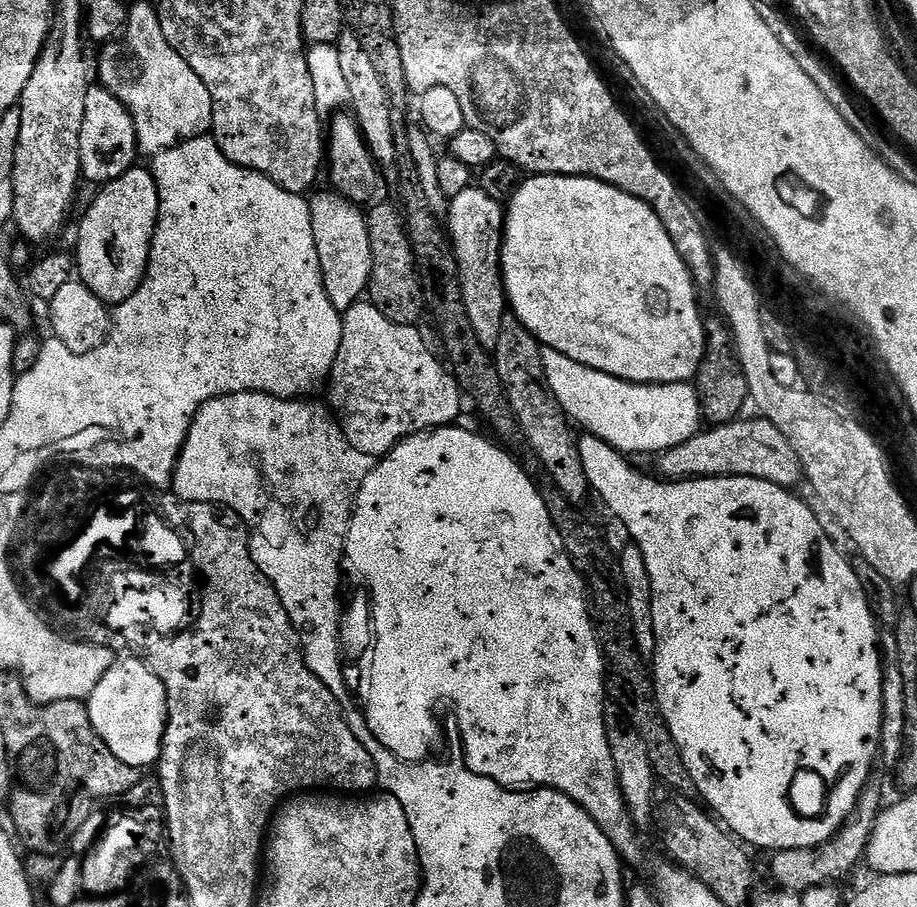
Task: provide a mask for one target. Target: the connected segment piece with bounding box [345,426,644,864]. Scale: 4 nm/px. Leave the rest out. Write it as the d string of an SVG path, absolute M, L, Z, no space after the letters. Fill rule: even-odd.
M445 426L445 427L442 427L442 428L438 428L438 429L435 429L435 430L429 430L429 431L427 431L427 432L418 432L418 433L416 433L416 435L415 435L415 436L408 436L408 437L407 437L407 438L405 438L405 440L401 440L401 441L400 441L400 443L399 443L399 444L397 444L397 445L396 445L396 447L395 447L395 448L393 448L393 449L392 449L392 451L391 451L391 452L389 452L389 453L388 453L388 455L387 455L387 456L385 456L385 457L383 457L383 459L381 459L381 460L380 460L380 461L379 461L379 463L377 463L377 464L376 464L376 465L375 465L375 467L373 467L373 469L372 469L372 472L371 472L371 473L370 473L370 474L369 474L369 475L368 475L368 477L367 477L367 478L366 478L366 482L362 482L362 483L361 483L361 484L360 484L360 492L359 492L359 493L358 493L358 494L357 494L357 496L356 496L356 507L355 507L355 508L353 508L353 510L352 510L352 521L351 521L351 522L350 522L350 526L349 526L349 527L348 527L348 540L347 540L347 542L345 542L345 551L346 551L346 560L347 560L347 563L348 563L348 564L350 564L350 563L352 563L352 568L353 568L353 570L354 570L354 571L356 571L356 572L357 572L357 574L358 574L358 575L360 575L360 576L361 576L361 578L362 578L362 579L364 579L364 584L365 584L365 586L366 586L366 587L368 587L368 590L369 590L369 592L370 592L370 593L371 593L371 594L372 594L372 596L370 596L370 602L371 602L371 604L373 604L373 605L374 605L374 610L375 610L375 611L376 611L376 622L377 622L377 628L378 628L378 629L379 629L379 633L378 633L378 638L377 638L377 639L376 639L376 640L375 640L375 641L374 641L374 643L373 643L373 644L372 644L372 645L371 645L371 648L370 648L370 676L371 676L371 672L372 672L372 685L370 685L370 686L369 686L369 688L368 688L368 708L367 708L367 704L366 704L366 715L367 715L367 717L368 717L368 725L369 725L369 726L370 726L370 730L371 730L371 731L372 731L372 733L373 733L373 734L374 734L374 738L378 738L378 742L386 742L386 740L390 740L390 736L392 736L392 718L394 718L394 714L396 714L396 716L398 716L398 714L400 714L400 718L406 718L406 722L402 722L402 724L404 724L404 728L406 728L406 736L408 736L408 740L410 740L410 742L412 742L412 740L418 740L418 738L428 738L428 740L432 740L432 741L434 741L434 742L435 742L435 744L437 744L437 745L439 745L439 744L440 744L440 743L441 743L441 740L442 740L442 734L441 734L441 733L440 733L440 724L439 724L439 722L438 722L438 721L436 721L436 716L435 716L435 714L434 714L434 713L432 713L432 711L434 711L434 710L435 710L435 708L436 708L436 704L435 704L435 700L436 700L436 696L441 696L441 698L442 698L442 699L444 699L444 700L449 700L449 702L450 702L450 703L452 703L452 704L453 704L453 706L454 706L454 707L456 707L456 716L457 716L457 718L458 718L458 719L460 719L460 736L461 736L461 738L462 738L462 739L464 739L464 756L465 756L465 758L466 758L466 759L468 759L468 760L465 760L465 761L466 761L466 766L467 766L467 768L468 768L468 769L469 769L469 770L471 770L471 772L473 772L473 773L474 773L474 774L478 774L478 775L479 775L479 776L485 776L485 778L487 778L487 780L493 780L493 782L494 782L494 783L496 783L496 784L500 784L500 785L501 785L501 786L503 786L503 788L507 788L507 789L508 789L508 791L509 791L509 792L526 792L526 791L529 791L529 790L535 790L535 789L537 789L537 788L554 788L554 789L556 789L556 791L557 791L557 792L561 792L561 793L562 793L562 794L566 794L566 795L567 795L567 796L568 796L568 797L570 797L570 799L571 799L571 800L573 800L573 801L574 801L574 802L578 802L578 806L582 806L582 807L583 807L583 808L584 808L584 809L585 809L585 810L586 810L586 814L590 814L590 818L594 818L594 822L598 822L598 826L599 826L599 827L600 827L600 829L602 829L602 831L603 831L603 832L604 832L604 833L605 833L605 834L606 834L606 838L610 838L610 842L611 842L611 843L612 843L612 845L614 845L614 847L615 847L615 848L616 848L616 850L617 850L617 852L619 852L619 853L620 853L620 859L621 859L621 861L624 861L624 862L627 862L627 863L628 863L628 860L629 860L629 862L630 862L630 863L632 863L632 864L636 864L636 863L638 863L638 862L639 862L639 860L640 860L640 859L642 859L642 858L643 858L643 856L644 856L644 848L643 848L643 846L642 846L642 845L640 845L640 840L639 840L639 838L638 838L638 837L636 837L636 831L638 831L638 828L637 828L637 825L636 825L636 824L635 824L635 823L634 823L634 821L633 821L633 818L632 818L632 815L630 815L630 814L629 814L629 812L628 812L628 807L627 807L627 806L626 806L626 802L625 802L625 801L624 801L624 795L623 795L623 794L622 794L622 790L621 790L621 789L620 789L620 783L619 783L619 782L618 782L618 770L617 770L617 769L616 769L616 767L615 767L615 766L614 766L614 758L613 758L613 757L612 757L612 755L611 755L611 754L610 754L610 742L609 742L609 741L608 741L608 739L607 739L607 738L606 738L606 722L605 722L605 721L604 721L604 710L605 710L605 707L606 707L606 693L605 693L605 690L604 690L604 677L605 677L605 675L604 675L604 655L603 655L603 654L601 654L601 653L600 653L600 643L598 643L598 642L597 642L597 640L596 640L596 627L595 627L595 626L593 626L593 624L592 624L592 613L591 613L591 612L589 612L589 611L588 611L588 598L587 598L587 595L586 595L586 593L585 593L585 591L584 591L584 583L583 583L583 582L582 582L582 578L581 578L581 577L580 577L580 575L579 575L579 574L578 574L578 570L574 570L574 566L573 566L573 565L572 565L572 563L571 563L571 562L570 562L570 558L569 558L569 557L568 557L568 555L567 555L567 554L565 554L565 552L564 552L564 549L563 549L563 547L561 547L561 545L560 545L560 544L559 544L559 543L558 543L558 540L557 540L557 537L556 537L556 528L555 528L555 527L554 527L554 525L552 525L552 519L551 519L551 518L550 518L550 510L546 510L546 502L545 502L545 501L544 501L544 499L543 499L543 498L542 498L542 494L541 494L541 493L540 493L540 490L539 490L539 487L538 487L538 484L537 484L537 481L535 481L535 480L533 480L533 479L532 479L532 477L531 477L531 476L529 476L529 475L528 475L528 473L527 473L527 472L525 472L525 471L524 471L524 469L523 469L523 467L522 467L522 464L521 464L521 461L520 461L520 460L519 460L519 459L517 459L517 460L515 460L515 458L514 458L514 457L512 457L512 456L515 456L515 455L513 455L513 453L512 453L512 452L511 452L511 451L508 451L508 450L505 450L505 449L504 449L504 448L503 448L503 447L501 447L501 445L500 445L500 444L499 444L499 443L496 443L496 442L493 442L493 441L492 441L492 440L491 440L491 439L489 439L489 437L488 437L488 436L487 436L487 435L485 435L485 436L486 436L486 437L484 437L484 436L479 436L479 434L478 434L478 433L476 433L476 432L467 432L467 430L466 430L466 429L464 429L464 428L456 428L456 427L457 427L457 426ZM420 664L428 664L428 669L426 669L426 670L425 670L425 672L424 672L424 673L422 673L422 674L421 674L421 676L420 676Z

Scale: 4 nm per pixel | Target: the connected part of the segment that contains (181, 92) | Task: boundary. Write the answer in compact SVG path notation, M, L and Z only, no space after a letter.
M132 4L128 9L128 27L119 42L103 45L100 52L99 83L134 118L136 146L151 158L187 140L209 135L212 127L210 90L190 70L186 58L166 42L157 5Z

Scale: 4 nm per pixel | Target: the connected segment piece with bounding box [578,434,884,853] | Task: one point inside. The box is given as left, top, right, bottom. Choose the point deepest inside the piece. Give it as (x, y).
(768, 670)

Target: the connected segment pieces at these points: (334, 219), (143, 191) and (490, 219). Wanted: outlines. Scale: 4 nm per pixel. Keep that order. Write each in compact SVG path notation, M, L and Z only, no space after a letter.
M335 190L327 191L317 191L311 197L310 214L326 294L332 305L343 314L350 306L361 303L362 297L367 293L368 279L372 273L370 234L368 233L368 221L361 205L353 204L351 200L341 196Z
M134 166L97 191L100 193L85 210L80 220L80 233L76 236L74 268L78 279L109 306L126 302L144 281L150 246L156 233L160 213L158 186L151 171L140 167Z
M478 186L462 190L462 194L451 197L446 217L446 231L460 271L462 302L466 302L466 315L474 326L474 334L478 334L478 342L482 342L482 346L489 350L495 350L498 346L502 322L510 312L502 270L505 219L505 205L494 202L494 198L490 198L490 194L486 194Z

